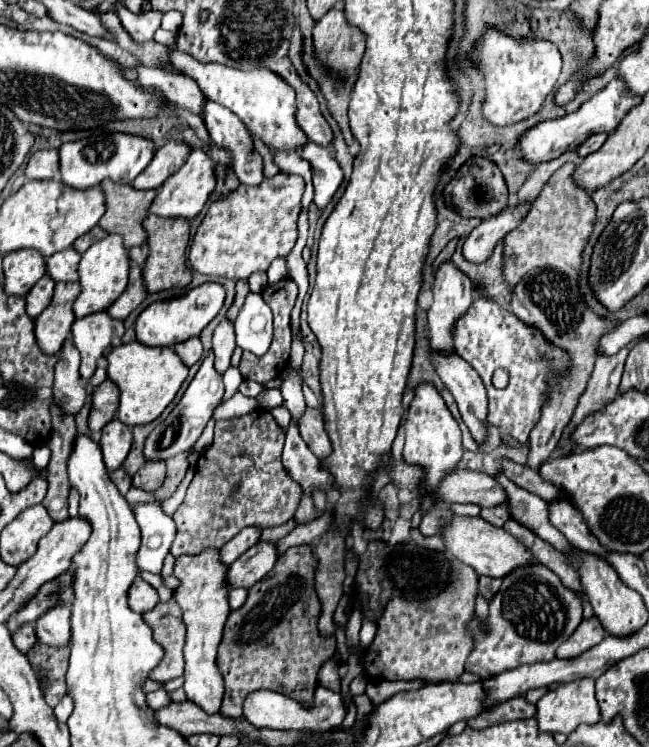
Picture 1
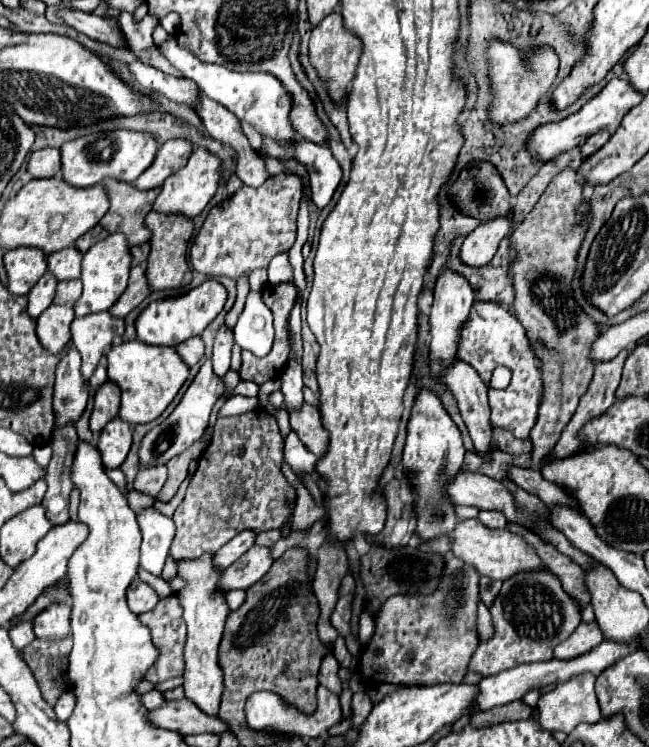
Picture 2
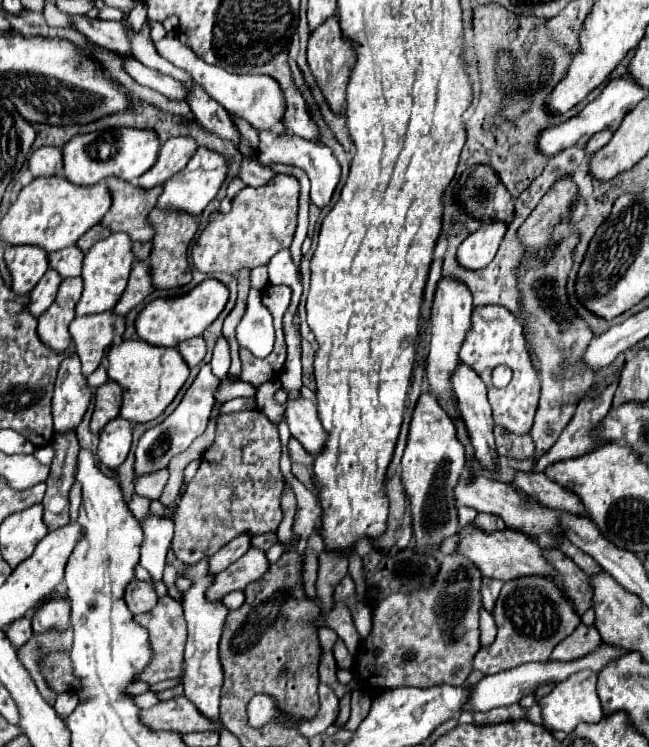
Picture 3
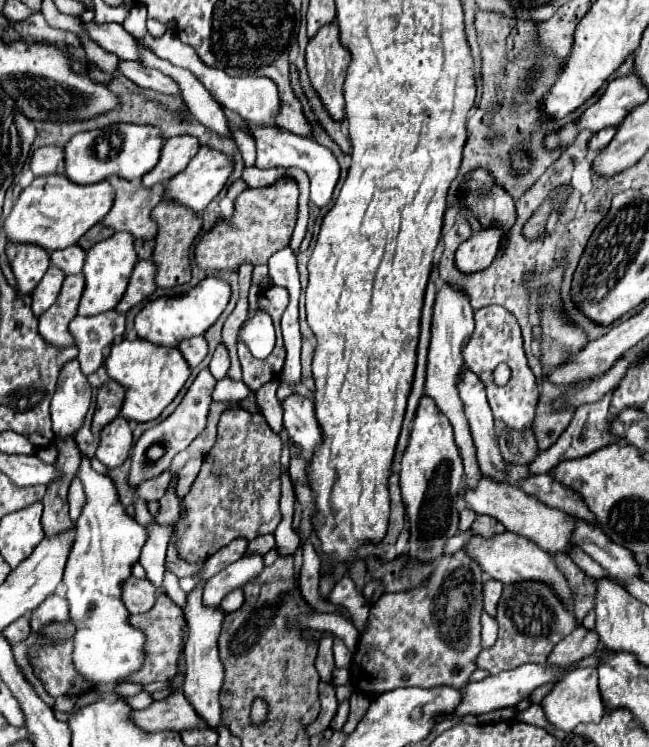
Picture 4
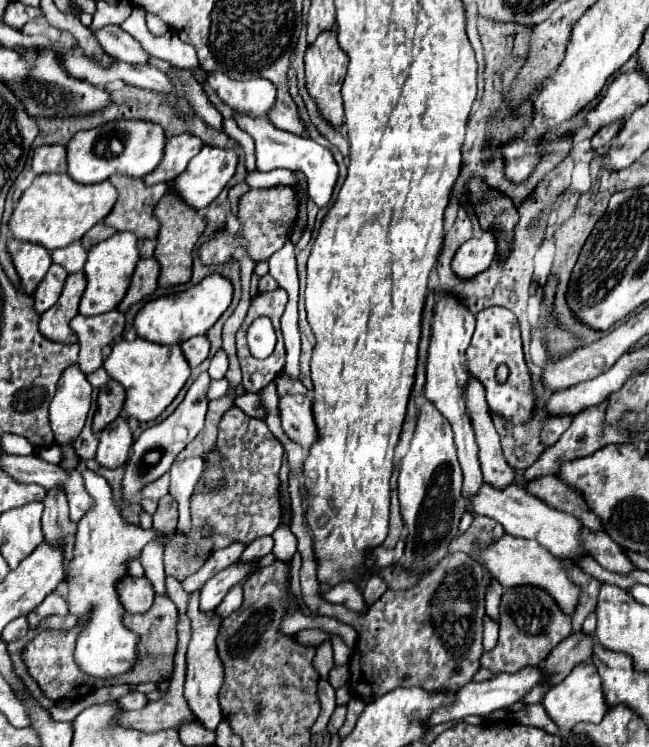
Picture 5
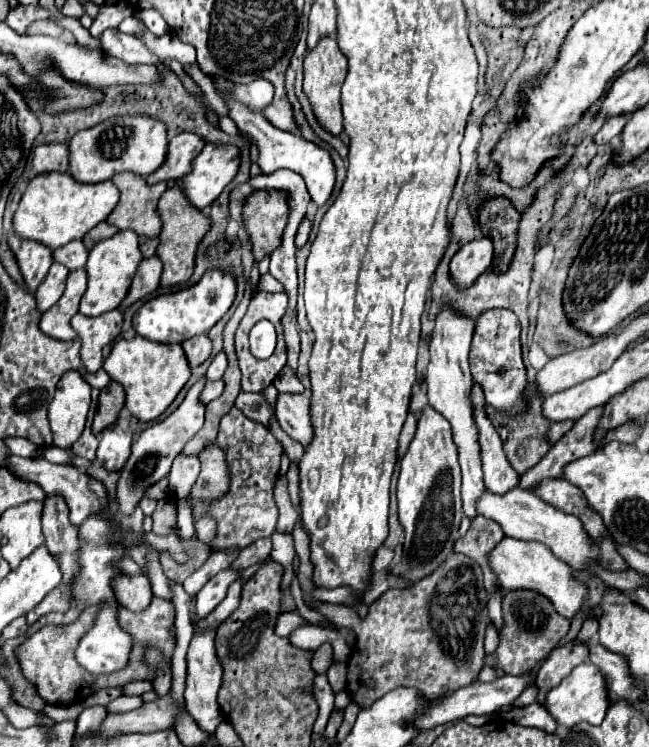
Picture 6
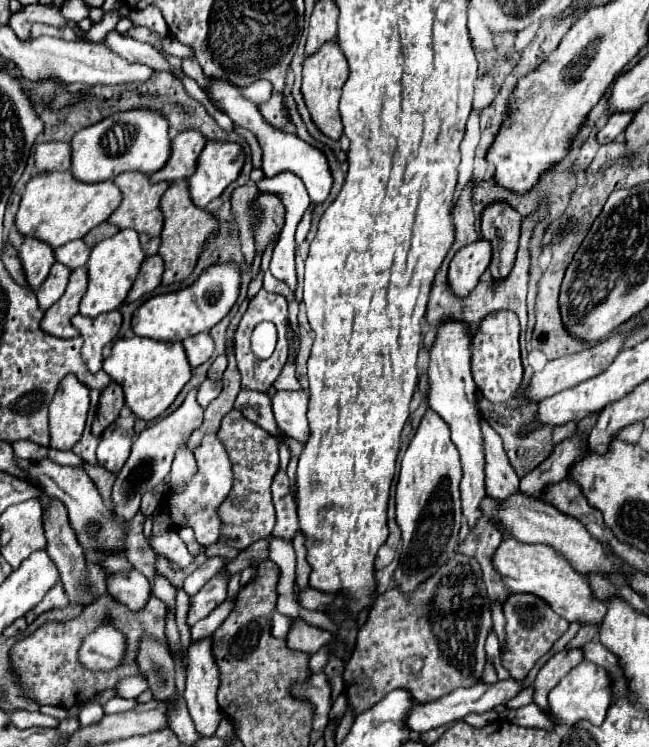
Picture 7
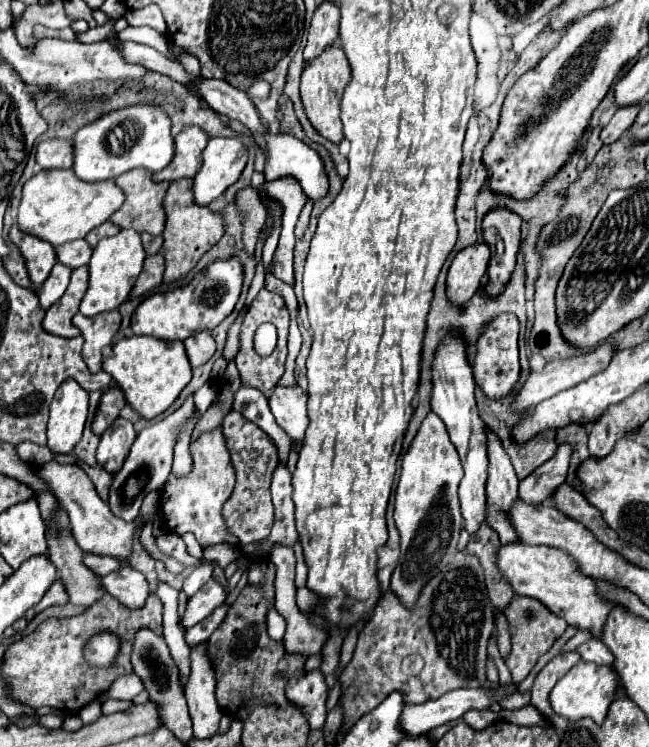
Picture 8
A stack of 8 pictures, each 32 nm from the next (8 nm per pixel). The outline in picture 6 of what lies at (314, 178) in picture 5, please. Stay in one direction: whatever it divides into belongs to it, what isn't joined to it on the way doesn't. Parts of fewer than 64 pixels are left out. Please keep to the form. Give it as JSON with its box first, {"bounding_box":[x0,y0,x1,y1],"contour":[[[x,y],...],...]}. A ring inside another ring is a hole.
{"bounding_box":[226,100,336,206],"contour":[[[226,100],[226,104],[230,108],[230,118],[236,122],[236,126],[256,140],[260,170],[264,174],[270,174],[270,172],[280,170],[280,168],[288,168],[292,172],[298,172],[304,178],[304,182],[306,182],[310,198],[318,206],[324,206],[328,202],[328,198],[332,194],[332,188],[334,188],[334,182],[336,182],[336,166],[334,166],[328,150],[318,146],[318,144],[314,144],[314,142],[310,142],[310,140],[304,140],[298,134],[292,134],[292,132],[286,132],[286,130],[278,130],[276,126],[272,126],[264,118],[264,114],[252,112],[252,110],[248,110],[246,106],[242,106],[238,102]]]}

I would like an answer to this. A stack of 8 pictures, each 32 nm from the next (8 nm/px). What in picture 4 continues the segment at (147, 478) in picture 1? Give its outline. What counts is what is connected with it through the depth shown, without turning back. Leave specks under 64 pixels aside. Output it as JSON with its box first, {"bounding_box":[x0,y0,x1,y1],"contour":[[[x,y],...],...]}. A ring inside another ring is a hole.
{"bounding_box":[136,470,170,500],"contour":[[[166,470],[164,474],[158,474],[156,478],[140,482],[140,486],[136,488],[136,494],[144,500],[160,500],[166,486],[168,486],[168,482],[170,482],[170,472]]]}

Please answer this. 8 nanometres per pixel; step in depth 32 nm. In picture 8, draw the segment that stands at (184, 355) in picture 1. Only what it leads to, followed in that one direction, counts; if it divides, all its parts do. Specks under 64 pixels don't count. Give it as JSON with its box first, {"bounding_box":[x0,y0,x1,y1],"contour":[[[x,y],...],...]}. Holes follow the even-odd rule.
{"bounding_box":[184,332,216,368],"contour":[[[200,332],[200,334],[194,334],[192,338],[186,338],[184,346],[186,346],[188,360],[194,368],[208,362],[216,350],[216,342],[210,336],[210,332]]]}

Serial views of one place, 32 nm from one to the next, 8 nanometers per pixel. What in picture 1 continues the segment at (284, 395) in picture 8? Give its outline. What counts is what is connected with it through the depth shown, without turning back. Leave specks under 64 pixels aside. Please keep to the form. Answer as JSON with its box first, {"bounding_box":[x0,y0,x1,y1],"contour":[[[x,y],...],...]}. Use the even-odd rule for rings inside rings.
{"bounding_box":[300,408,332,458],"contour":[[[306,408],[304,416],[300,418],[300,432],[302,432],[302,438],[306,440],[308,448],[320,458],[328,458],[328,454],[332,452],[332,442],[328,438],[328,430],[324,426],[324,414],[322,410],[312,410],[312,408]]]}

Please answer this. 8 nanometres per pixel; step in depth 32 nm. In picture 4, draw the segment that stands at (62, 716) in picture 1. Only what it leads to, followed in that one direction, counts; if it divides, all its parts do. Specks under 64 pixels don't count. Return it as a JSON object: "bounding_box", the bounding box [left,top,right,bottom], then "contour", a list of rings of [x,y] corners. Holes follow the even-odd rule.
{"bounding_box":[54,696,76,712],"contour":[[[58,696],[56,698],[56,704],[54,704],[54,710],[58,712],[72,712],[74,706],[76,706],[76,696]]]}

